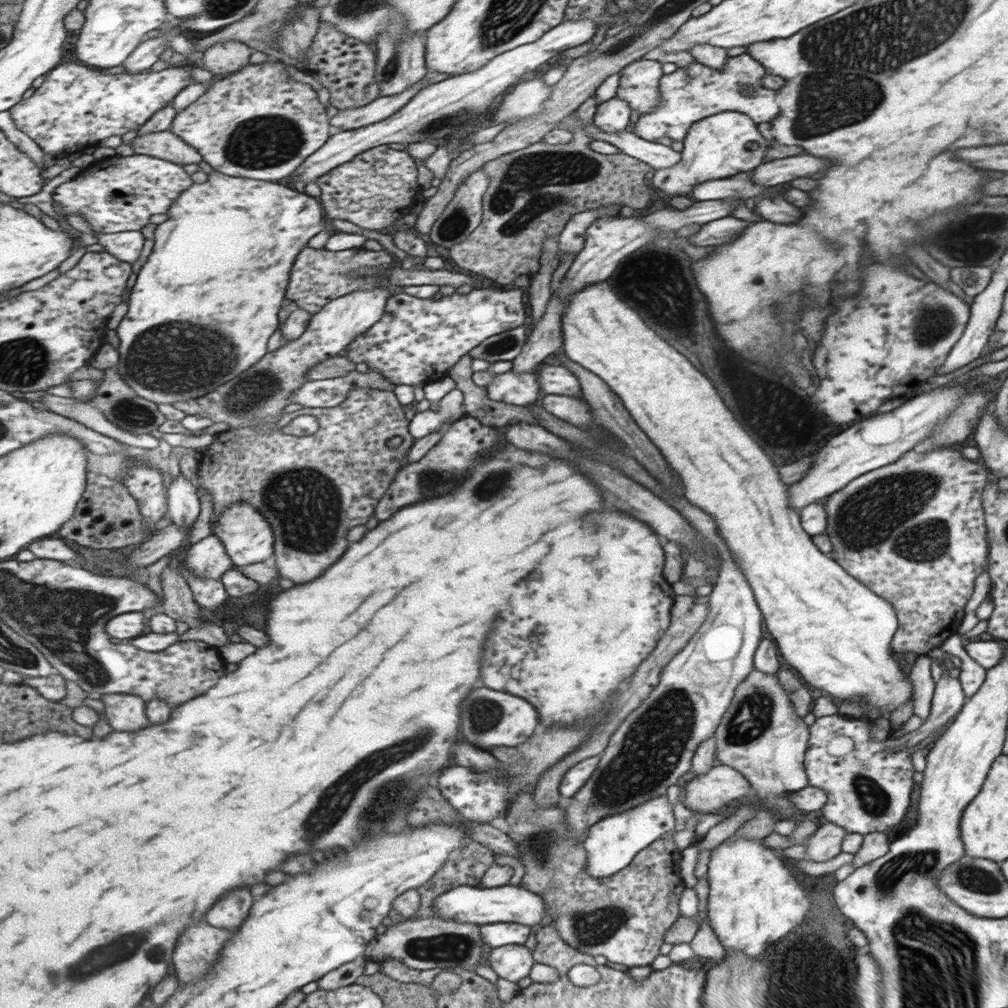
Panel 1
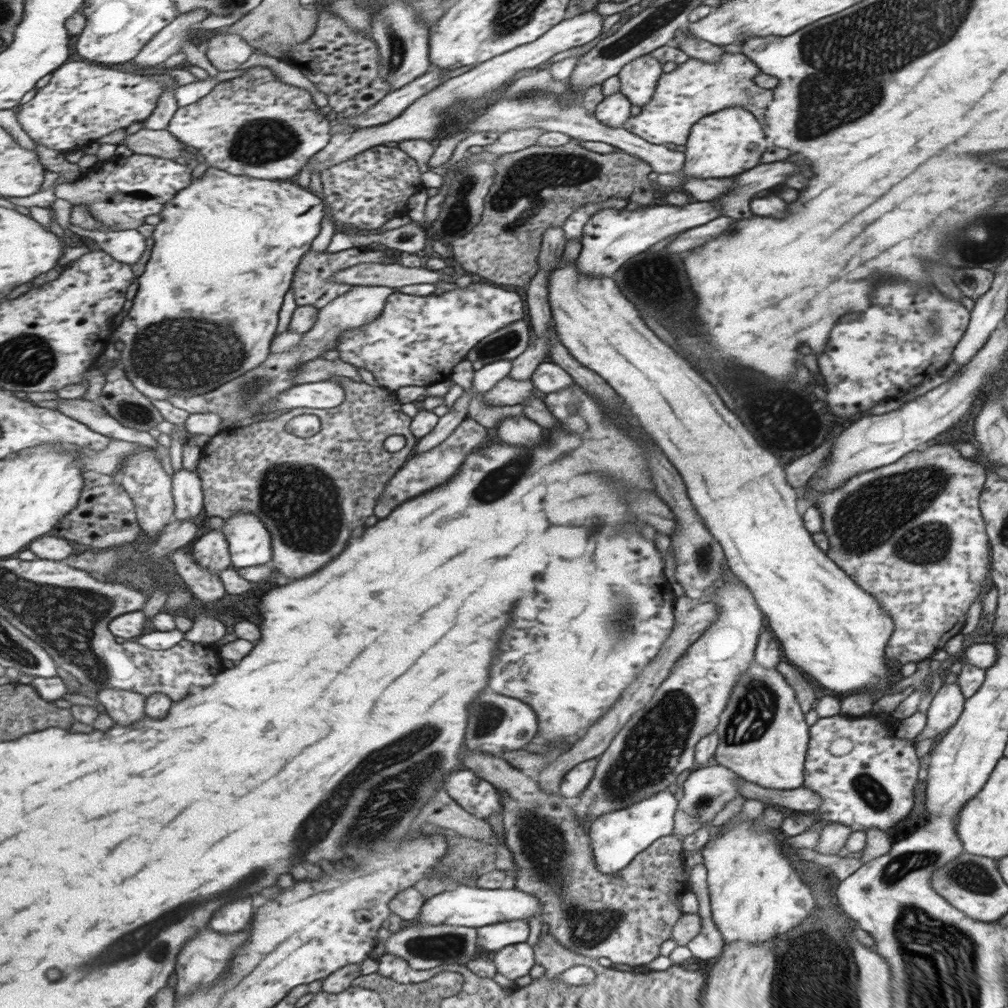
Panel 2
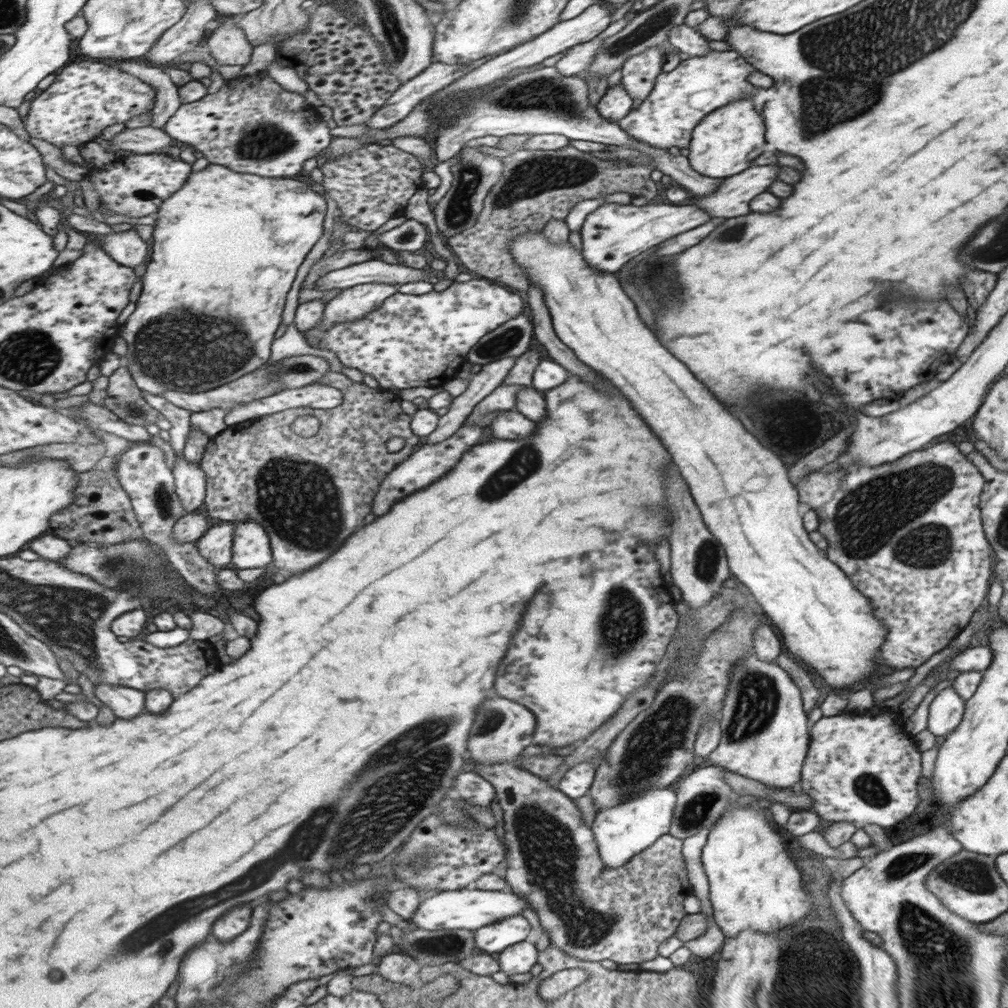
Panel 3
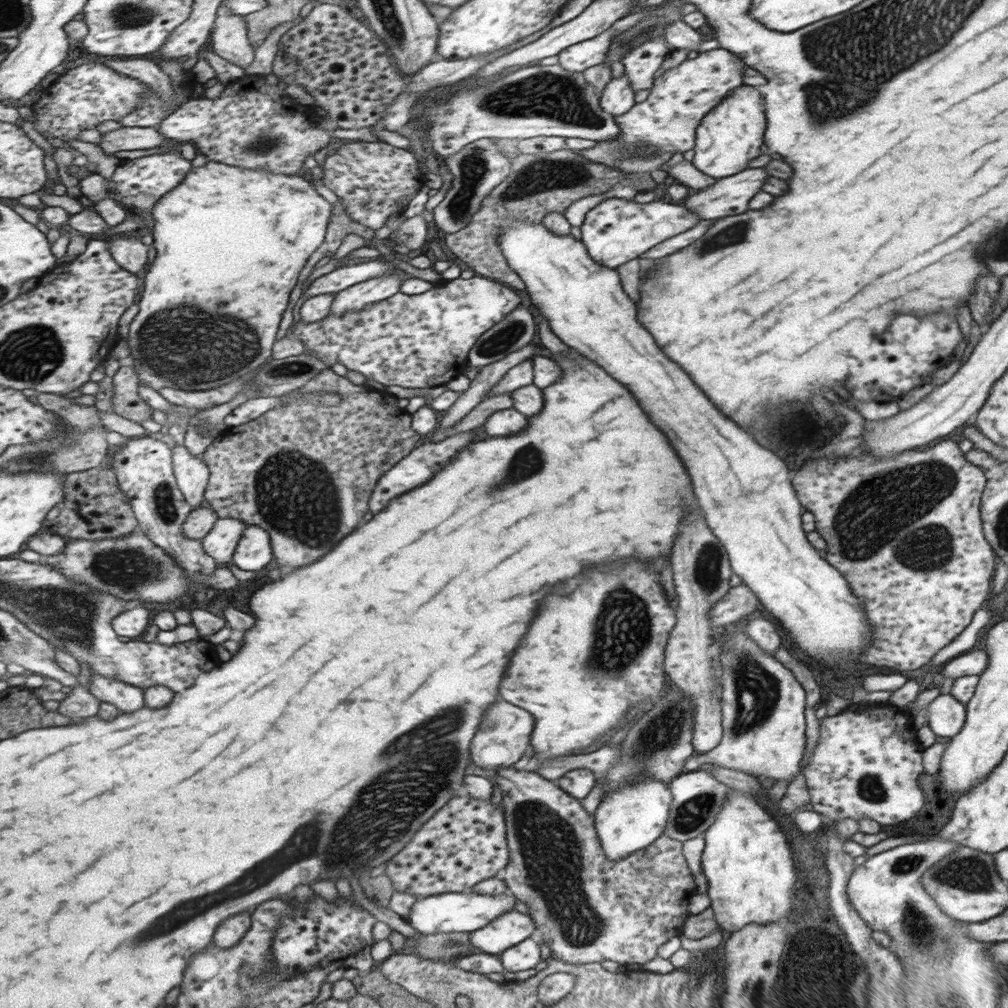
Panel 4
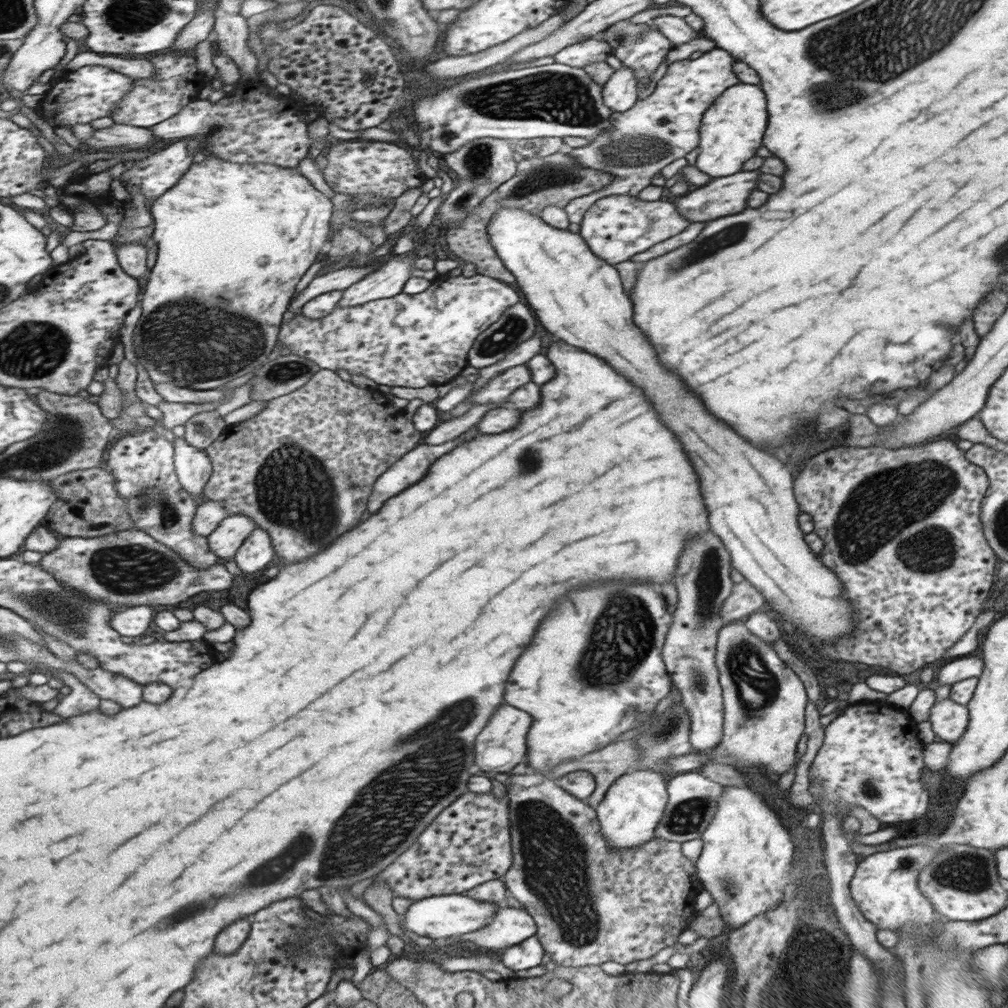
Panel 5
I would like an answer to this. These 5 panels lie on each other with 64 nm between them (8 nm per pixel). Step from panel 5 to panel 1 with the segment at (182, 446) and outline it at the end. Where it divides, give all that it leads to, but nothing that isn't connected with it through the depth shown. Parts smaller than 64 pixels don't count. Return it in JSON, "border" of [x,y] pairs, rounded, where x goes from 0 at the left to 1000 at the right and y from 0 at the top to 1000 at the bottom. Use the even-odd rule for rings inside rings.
{"border":[[[178,471],[167,483],[169,507],[167,514],[171,519],[189,526],[200,507],[199,493],[193,477]]]}

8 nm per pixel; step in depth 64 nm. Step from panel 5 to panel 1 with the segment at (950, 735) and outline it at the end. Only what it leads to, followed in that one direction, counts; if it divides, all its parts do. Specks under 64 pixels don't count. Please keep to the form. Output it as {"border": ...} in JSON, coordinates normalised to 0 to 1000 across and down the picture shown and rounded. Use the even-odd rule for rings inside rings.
{"border":[[[936,664],[934,673],[927,679],[922,708],[918,714],[908,725],[892,733],[881,730],[877,735],[878,745],[892,745],[898,741],[908,740],[928,724],[939,720],[939,716],[945,714],[945,710],[953,704],[956,696],[957,689],[954,688],[952,676],[941,672],[939,665]]]}

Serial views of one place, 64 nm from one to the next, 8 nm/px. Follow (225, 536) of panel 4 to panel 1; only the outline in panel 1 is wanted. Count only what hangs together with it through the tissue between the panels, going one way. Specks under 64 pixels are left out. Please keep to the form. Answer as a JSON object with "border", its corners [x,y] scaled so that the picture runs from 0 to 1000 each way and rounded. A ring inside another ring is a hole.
{"border":[[[213,530],[188,542],[184,562],[199,573],[218,576],[224,567],[235,563],[221,537]]]}

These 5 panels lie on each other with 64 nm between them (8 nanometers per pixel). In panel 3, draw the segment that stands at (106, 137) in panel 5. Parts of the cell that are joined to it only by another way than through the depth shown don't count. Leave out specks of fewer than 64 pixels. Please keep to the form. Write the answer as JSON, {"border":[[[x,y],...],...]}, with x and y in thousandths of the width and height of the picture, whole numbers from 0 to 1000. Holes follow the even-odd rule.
{"border":[[[152,125],[134,127],[134,129],[125,126],[109,139],[109,147],[111,151],[120,149],[136,153],[163,154],[178,149],[173,137],[170,137],[163,128]]]}

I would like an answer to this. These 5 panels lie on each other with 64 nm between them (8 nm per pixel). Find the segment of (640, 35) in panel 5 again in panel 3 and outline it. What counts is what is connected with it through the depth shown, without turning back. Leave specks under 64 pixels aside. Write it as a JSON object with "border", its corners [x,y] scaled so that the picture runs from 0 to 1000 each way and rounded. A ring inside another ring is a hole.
{"border":[[[652,46],[642,47],[618,61],[614,67],[615,82],[625,96],[640,98],[646,92],[648,79],[656,71],[656,52]]]}

